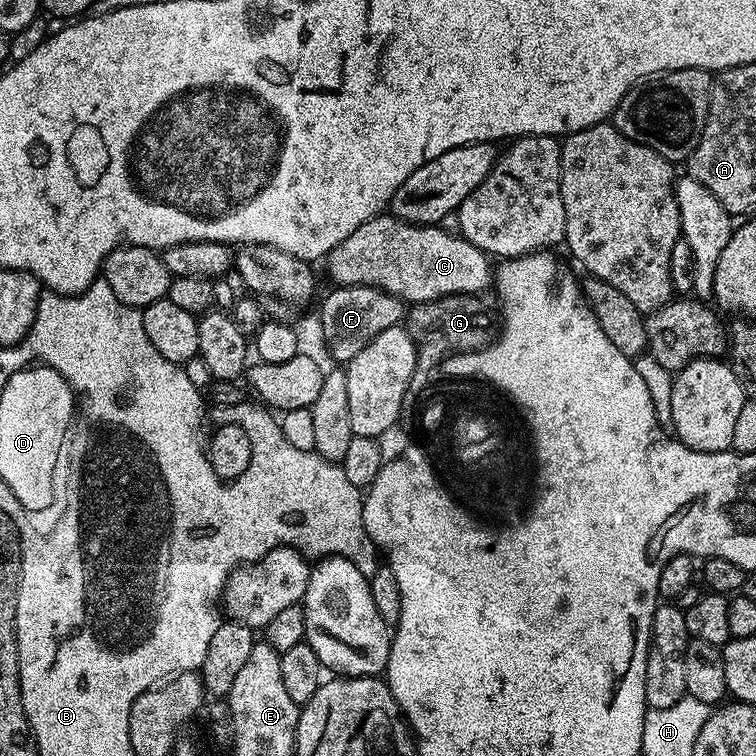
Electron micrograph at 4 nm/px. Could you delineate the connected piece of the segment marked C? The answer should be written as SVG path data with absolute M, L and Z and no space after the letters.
M381 214L362 222L350 238L342 238L334 250L326 257L328 276L336 286L366 286L399 296L401 301L421 304L427 300L437 300L442 296L452 296L455 292L469 294L483 293L483 288L490 284L489 257L474 247L455 231L443 232L443 227L427 224L407 224L391 214Z

